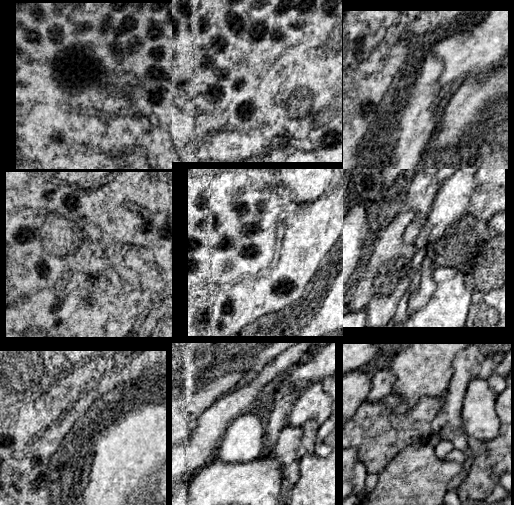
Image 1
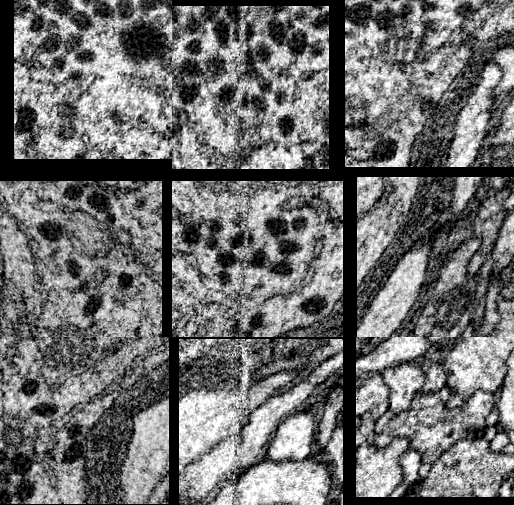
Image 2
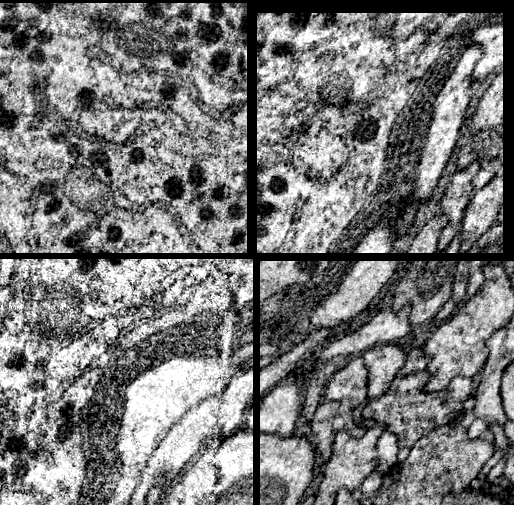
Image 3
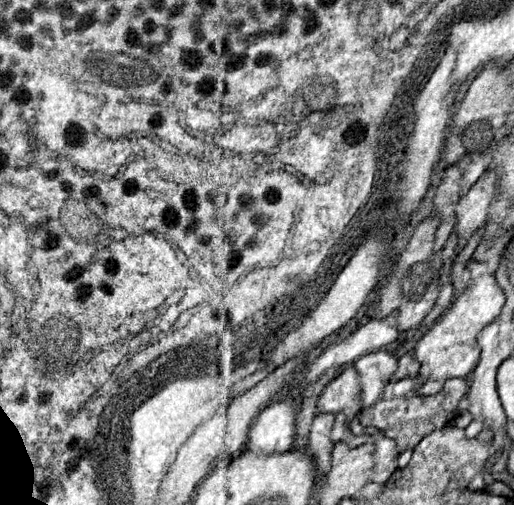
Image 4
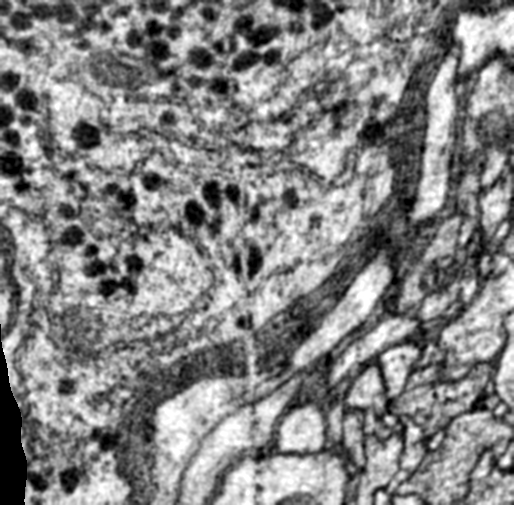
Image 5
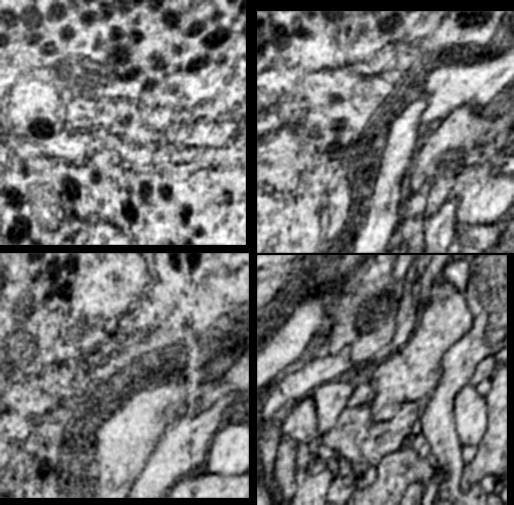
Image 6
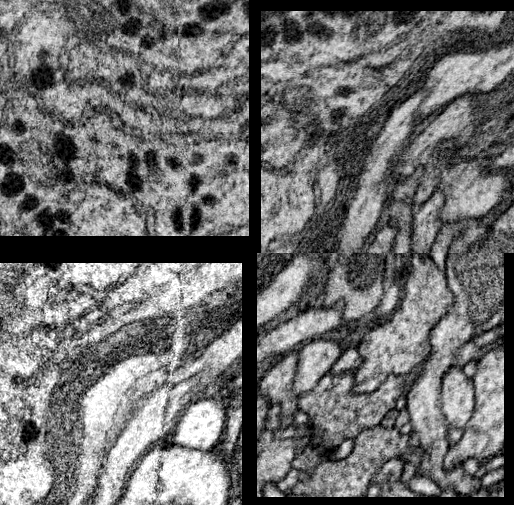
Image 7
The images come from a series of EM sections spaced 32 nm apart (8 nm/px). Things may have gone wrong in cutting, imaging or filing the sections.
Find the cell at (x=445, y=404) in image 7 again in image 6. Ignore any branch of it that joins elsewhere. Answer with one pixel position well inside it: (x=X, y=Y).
(x=471, y=414)

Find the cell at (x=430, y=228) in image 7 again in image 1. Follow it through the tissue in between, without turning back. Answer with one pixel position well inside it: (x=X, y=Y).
(x=453, y=203)

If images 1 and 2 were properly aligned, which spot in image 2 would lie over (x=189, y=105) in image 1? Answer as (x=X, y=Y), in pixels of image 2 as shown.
(x=233, y=117)

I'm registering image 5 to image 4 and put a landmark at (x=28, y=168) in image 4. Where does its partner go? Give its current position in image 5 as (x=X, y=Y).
(x=43, y=171)

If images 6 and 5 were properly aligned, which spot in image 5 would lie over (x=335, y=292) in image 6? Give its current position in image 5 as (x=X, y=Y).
(x=397, y=260)

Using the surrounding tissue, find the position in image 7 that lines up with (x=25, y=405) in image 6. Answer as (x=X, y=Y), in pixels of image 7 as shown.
(x=12, y=367)

